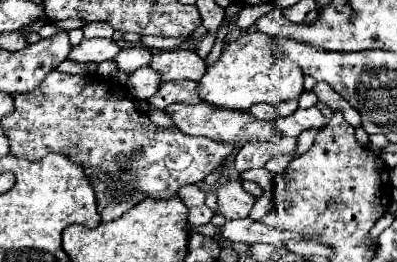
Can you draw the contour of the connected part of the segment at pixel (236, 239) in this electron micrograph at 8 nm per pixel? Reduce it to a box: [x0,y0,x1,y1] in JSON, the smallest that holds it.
[217,217,303,245]

